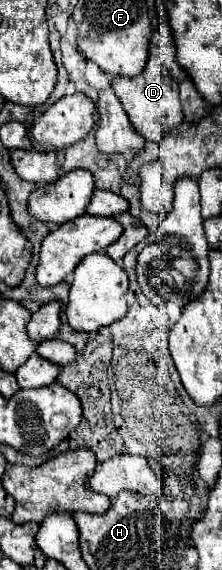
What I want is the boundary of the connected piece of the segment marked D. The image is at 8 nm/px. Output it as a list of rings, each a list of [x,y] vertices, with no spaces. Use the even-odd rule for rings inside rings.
[[[169,38],[167,42],[151,46],[147,66],[139,76],[113,78],[111,84],[113,84],[115,96],[119,98],[123,110],[127,112],[135,132],[141,134],[145,140],[161,142],[161,138],[167,132],[171,132],[177,124],[183,122],[181,100],[179,100],[179,76],[181,76],[181,68],[179,64],[175,64],[175,44],[173,44],[173,38]]]

